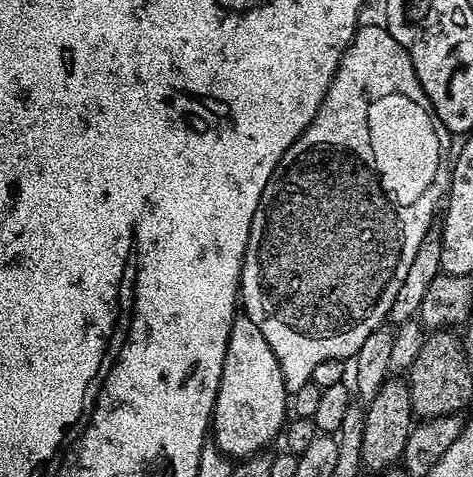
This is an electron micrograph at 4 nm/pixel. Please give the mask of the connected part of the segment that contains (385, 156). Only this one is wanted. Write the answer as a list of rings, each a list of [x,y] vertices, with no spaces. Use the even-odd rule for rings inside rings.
[[[364,24],[359,27],[355,38],[352,39],[348,50],[344,54],[344,60],[340,63],[339,70],[336,71],[334,88],[329,90],[324,97],[324,105],[316,113],[316,121],[304,130],[300,139],[292,145],[291,158],[283,171],[284,179],[280,182],[280,191],[276,194],[276,203],[272,206],[272,211],[268,214],[268,227],[264,230],[264,243],[260,246],[260,278],[269,286],[269,290],[264,294],[264,322],[262,329],[272,345],[272,350],[276,353],[276,359],[280,361],[280,367],[284,373],[284,381],[289,387],[309,385],[313,381],[312,373],[318,364],[331,358],[341,358],[345,360],[355,359],[358,353],[368,343],[369,336],[376,330],[385,325],[384,317],[391,310],[394,310],[394,303],[397,301],[400,287],[406,280],[406,272],[414,264],[414,256],[420,250],[420,245],[429,237],[428,225],[432,222],[432,202],[424,198],[428,194],[428,189],[432,186],[432,181],[436,178],[436,173],[440,170],[440,134],[438,129],[438,119],[432,109],[431,102],[428,101],[428,93],[422,88],[422,84],[416,75],[416,68],[412,62],[400,62],[392,60],[388,66],[388,72],[378,70],[374,66],[374,82],[372,82],[372,58],[404,58],[408,51],[398,40],[389,32],[387,25],[384,24]],[[402,80],[410,80],[406,84],[412,84],[418,88],[420,94],[406,94],[414,90],[406,90],[402,86]]]

